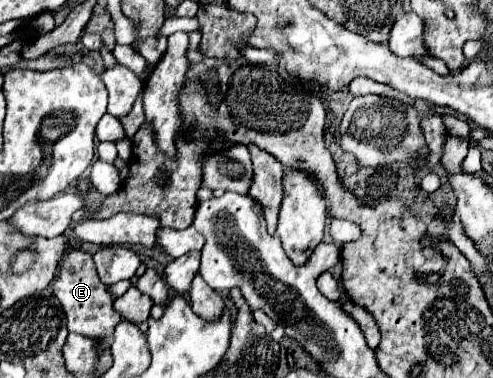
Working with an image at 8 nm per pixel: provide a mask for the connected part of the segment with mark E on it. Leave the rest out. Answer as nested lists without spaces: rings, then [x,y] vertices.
[[[76,249],[76,251],[70,251],[62,259],[60,271],[54,279],[54,295],[66,313],[68,331],[72,331],[72,333],[80,333],[80,335],[92,337],[92,339],[106,339],[106,337],[112,337],[114,327],[122,319],[112,309],[112,295],[106,291],[106,285],[98,279],[96,265],[94,265],[90,253]]]

